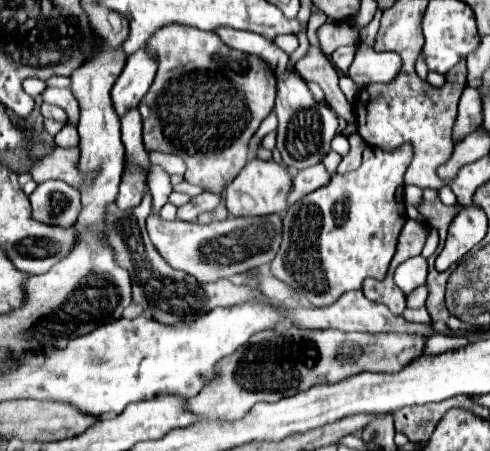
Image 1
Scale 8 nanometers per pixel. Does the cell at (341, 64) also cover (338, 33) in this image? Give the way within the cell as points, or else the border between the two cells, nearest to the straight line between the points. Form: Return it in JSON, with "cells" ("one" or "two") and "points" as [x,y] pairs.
{"cells":"two","points":[[329,56],[337,48],[356,46]]}

